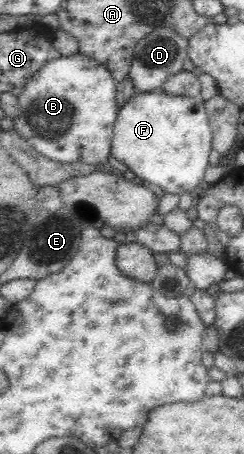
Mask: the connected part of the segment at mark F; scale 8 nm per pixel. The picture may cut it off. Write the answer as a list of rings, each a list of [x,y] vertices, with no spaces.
[[[153,90],[135,93],[118,109],[110,152],[117,161],[124,163],[135,174],[135,177],[142,179],[143,182],[157,185],[164,193],[179,196],[185,192],[197,194],[205,186],[203,178],[209,166],[212,135],[207,112],[203,106],[203,98],[200,96],[189,98],[189,96],[177,96],[161,90]]]

